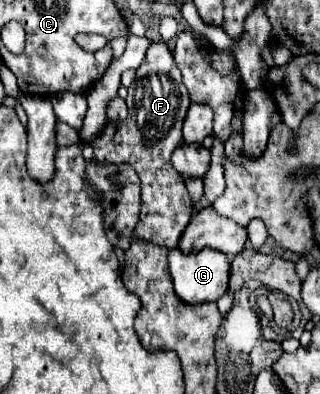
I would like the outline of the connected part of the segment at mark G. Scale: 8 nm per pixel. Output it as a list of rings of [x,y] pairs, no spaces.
[[[171,249],[167,253],[169,259],[169,271],[173,277],[173,285],[177,295],[185,301],[185,303],[205,303],[205,301],[217,301],[229,285],[229,259],[225,253],[221,251],[213,251],[213,249],[205,249],[205,251],[197,251],[193,255],[185,255],[179,249]]]

